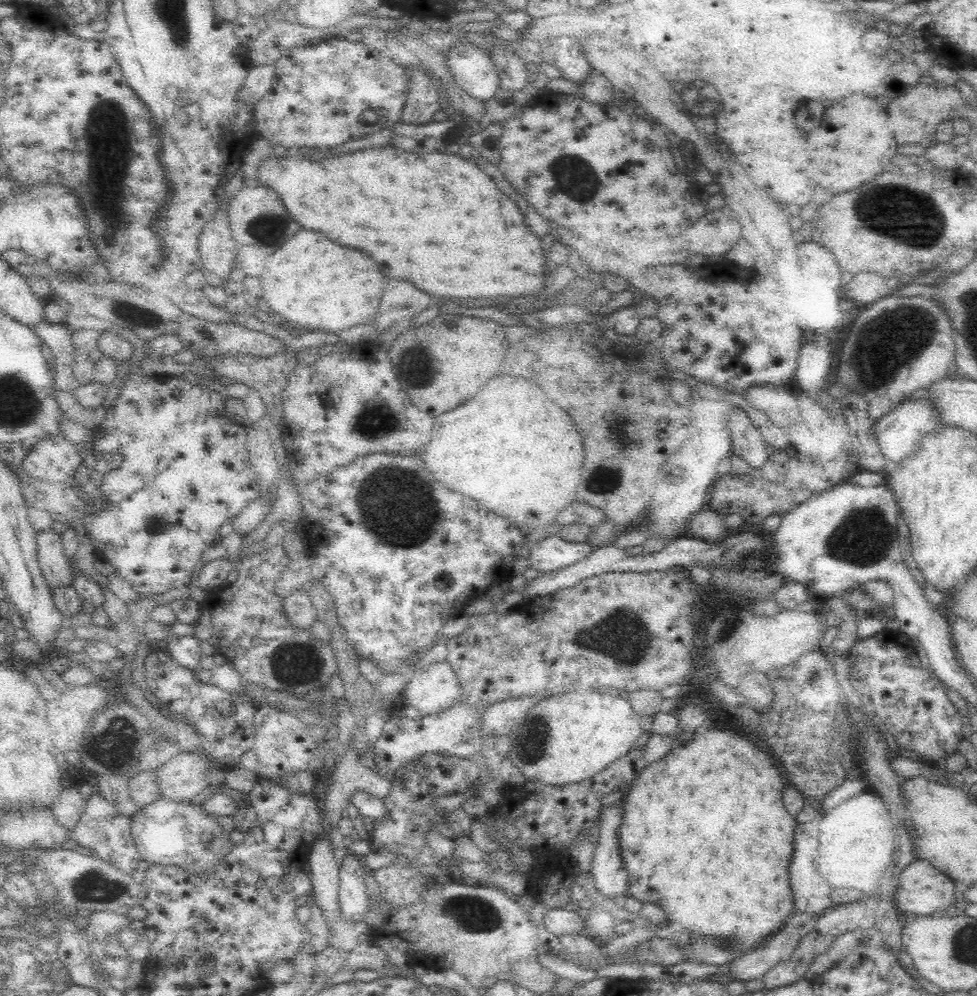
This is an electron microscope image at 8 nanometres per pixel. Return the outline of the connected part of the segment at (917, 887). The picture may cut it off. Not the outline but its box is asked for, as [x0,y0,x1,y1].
[895,858,959,917]

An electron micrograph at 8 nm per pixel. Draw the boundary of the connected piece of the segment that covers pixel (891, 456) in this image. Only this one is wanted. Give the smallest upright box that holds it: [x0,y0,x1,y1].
[873,400,946,466]

